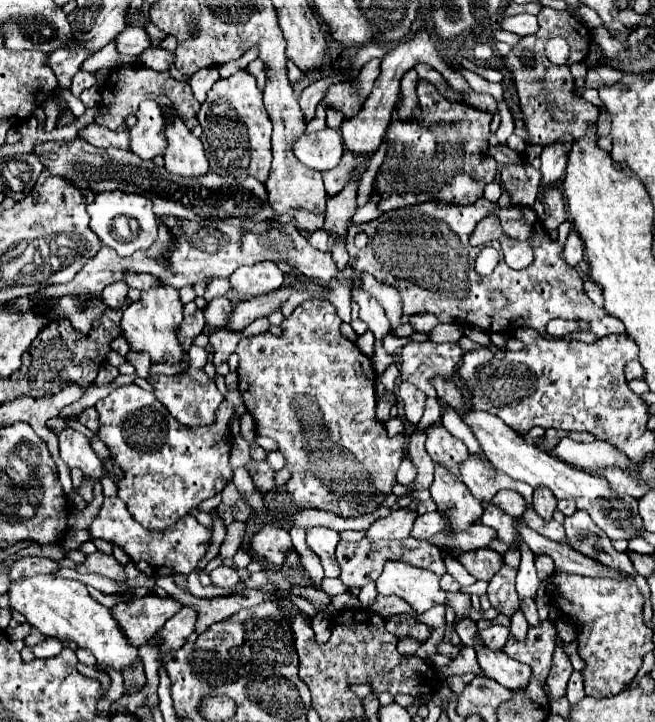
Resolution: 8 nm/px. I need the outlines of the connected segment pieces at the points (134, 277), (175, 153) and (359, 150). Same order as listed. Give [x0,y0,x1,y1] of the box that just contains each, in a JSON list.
[[123,269,159,291],[155,97,209,175],[341,29,469,159]]

